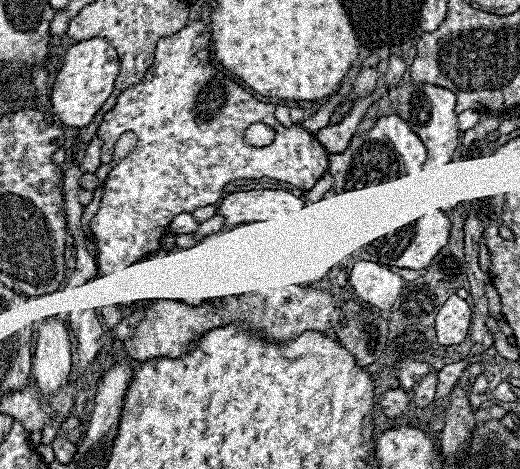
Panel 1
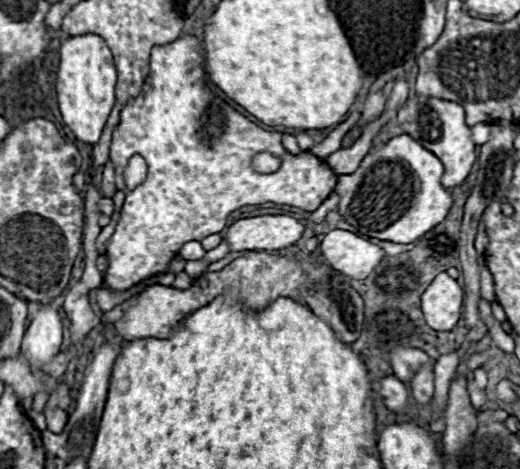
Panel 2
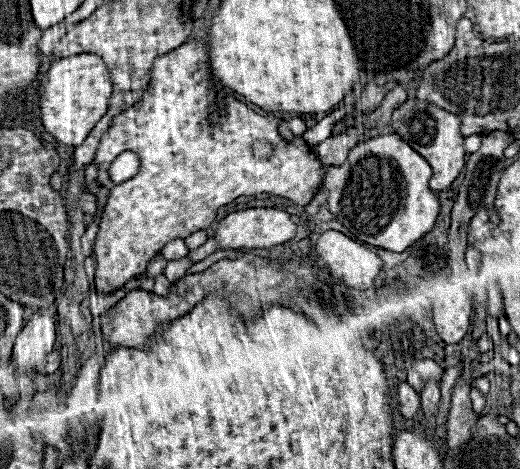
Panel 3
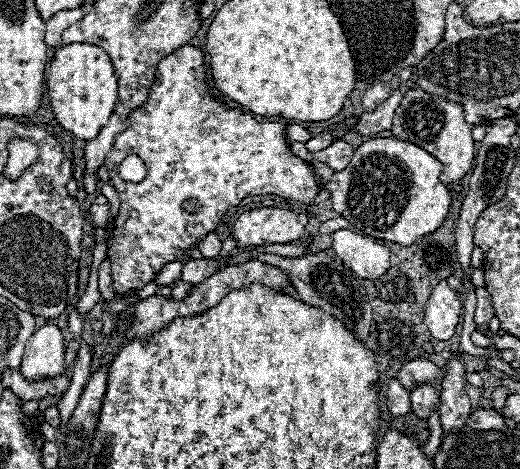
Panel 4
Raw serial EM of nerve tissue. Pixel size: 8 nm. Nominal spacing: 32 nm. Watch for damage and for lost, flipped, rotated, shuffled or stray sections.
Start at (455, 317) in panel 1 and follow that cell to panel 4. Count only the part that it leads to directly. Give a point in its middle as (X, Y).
(442, 312)

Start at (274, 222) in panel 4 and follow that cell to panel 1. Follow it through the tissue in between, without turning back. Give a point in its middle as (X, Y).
(266, 206)

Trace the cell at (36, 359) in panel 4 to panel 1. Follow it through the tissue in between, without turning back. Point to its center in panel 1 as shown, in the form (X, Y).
(53, 360)

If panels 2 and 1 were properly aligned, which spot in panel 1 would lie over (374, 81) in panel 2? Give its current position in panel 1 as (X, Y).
(369, 54)

